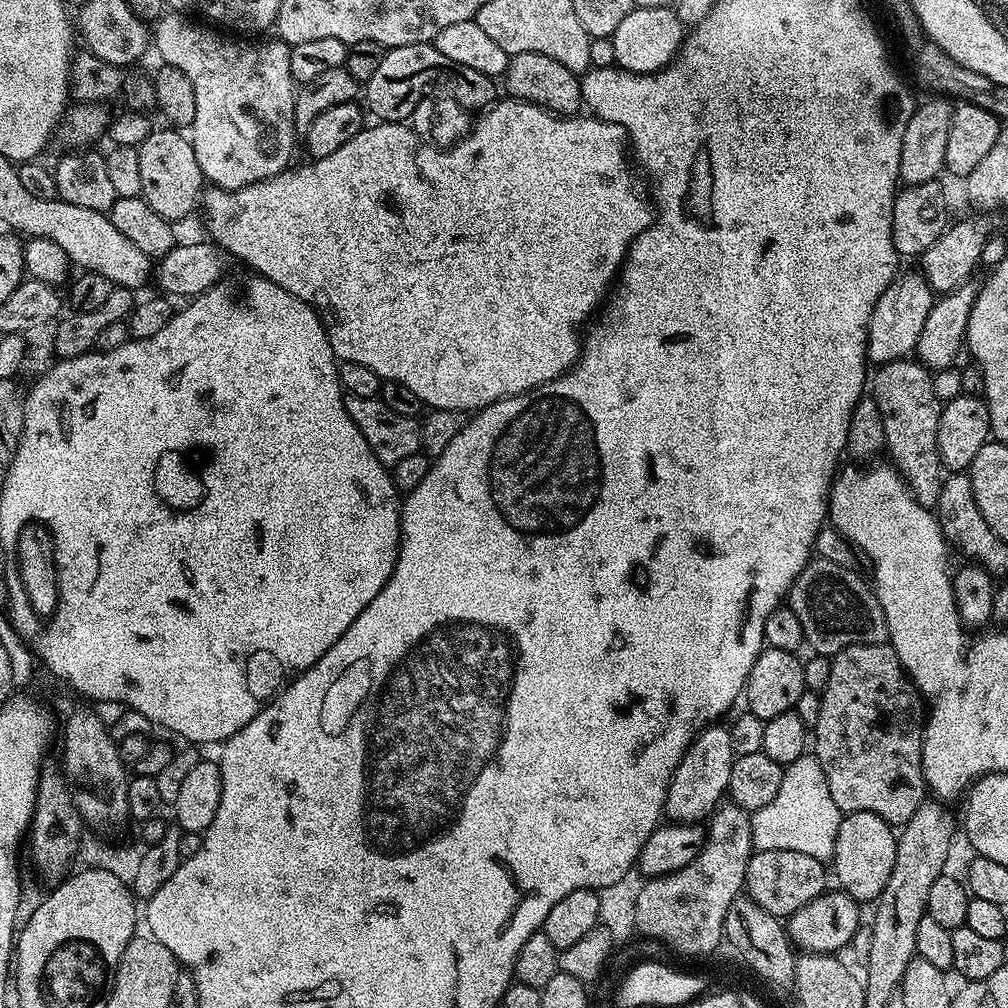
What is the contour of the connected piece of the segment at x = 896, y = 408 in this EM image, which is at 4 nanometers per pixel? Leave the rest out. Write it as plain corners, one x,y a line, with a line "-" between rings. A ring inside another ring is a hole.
916,358
881,364
870,380
870,395
882,410
884,443
897,472
925,506
935,506
944,485
946,469
938,454
938,422
942,403
934,394
933,373

